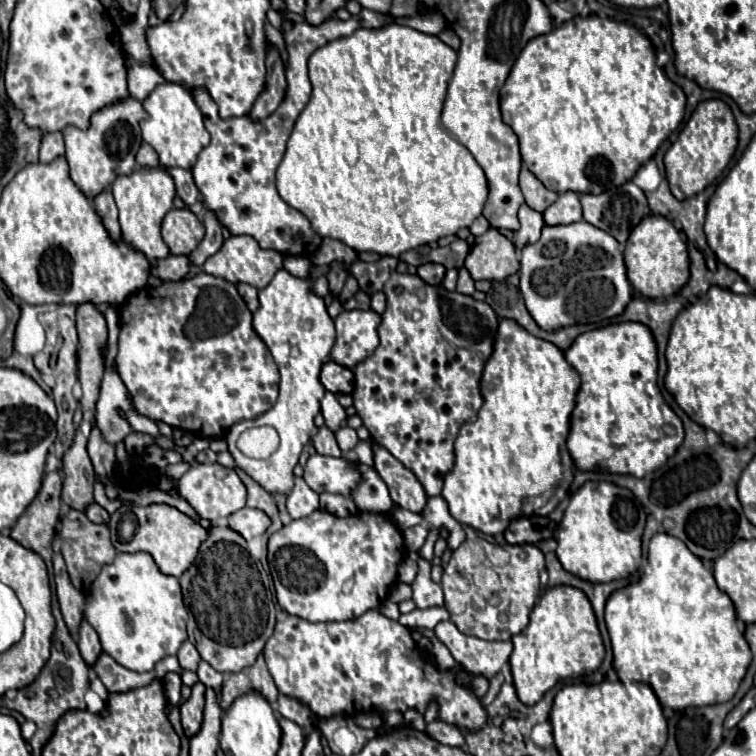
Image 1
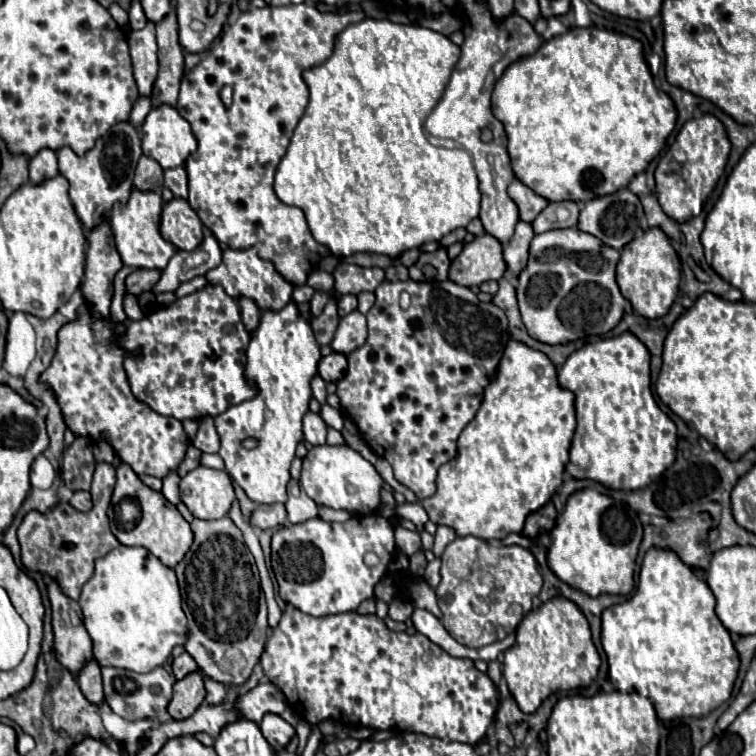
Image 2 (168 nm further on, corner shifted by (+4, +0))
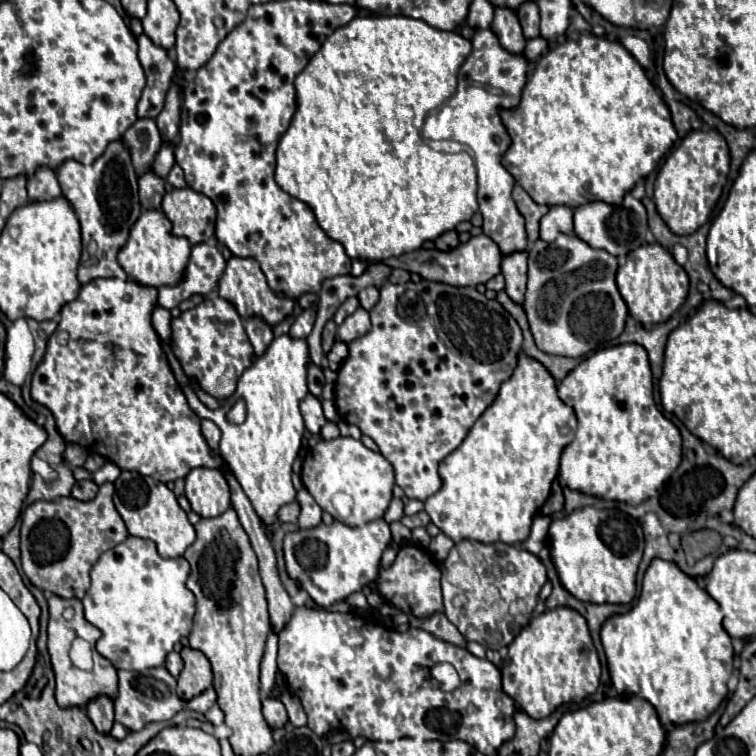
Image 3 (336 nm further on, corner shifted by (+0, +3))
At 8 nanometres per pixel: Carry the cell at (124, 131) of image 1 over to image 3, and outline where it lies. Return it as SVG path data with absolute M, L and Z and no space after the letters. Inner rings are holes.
M115 140L107 146L107 150L91 164L93 172L85 172L85 168L75 160L65 160L57 168L57 178L63 190L63 196L71 202L79 222L81 222L81 234L83 234L83 256L79 266L79 282L89 284L95 278L119 278L125 280L127 274L117 262L117 250L121 248L121 242L129 236L129 226L137 220L137 214L141 214L141 204L137 198L137 170L131 162L131 152L125 146L123 140ZM95 240L97 250L91 256L87 252L87 244ZM93 258L91 266L85 266L85 260Z

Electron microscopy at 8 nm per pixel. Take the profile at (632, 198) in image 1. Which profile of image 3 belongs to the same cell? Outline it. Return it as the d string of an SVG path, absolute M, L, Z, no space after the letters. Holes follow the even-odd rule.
M625 194L621 204L607 202L589 202L585 206L575 208L575 234L585 240L593 248L607 250L617 258L625 258L629 250L635 250L647 240L647 212L645 206L629 194Z

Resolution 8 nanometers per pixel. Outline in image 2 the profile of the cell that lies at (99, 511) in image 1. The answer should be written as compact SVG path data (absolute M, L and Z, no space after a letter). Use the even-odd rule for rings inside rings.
M75 491L69 503L79 509L79 511L89 511L91 509L91 493L89 491Z

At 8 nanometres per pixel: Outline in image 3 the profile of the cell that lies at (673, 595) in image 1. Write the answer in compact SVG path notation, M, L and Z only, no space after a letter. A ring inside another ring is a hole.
M653 558L637 604L625 612L609 618L601 628L601 642L605 648L609 674L619 696L643 696L653 704L663 724L685 724L705 720L727 696L727 682L733 674L735 652L731 636L723 628L723 614L719 604L699 588L695 578L687 576L675 562Z

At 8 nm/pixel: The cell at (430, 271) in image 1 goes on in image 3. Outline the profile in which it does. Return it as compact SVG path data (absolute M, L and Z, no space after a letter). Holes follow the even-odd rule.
M451 230L445 232L445 234L441 234L441 236L435 240L435 246L437 246L437 250L441 250L441 252L449 252L449 250L457 248L457 246L459 246L458 232L456 230Z

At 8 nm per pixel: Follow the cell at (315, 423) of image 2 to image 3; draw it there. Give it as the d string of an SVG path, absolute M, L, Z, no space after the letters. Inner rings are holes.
M307 394L307 398L301 402L301 414L303 414L303 420L305 420L305 426L311 434L319 434L321 428L327 424L325 416L323 416L323 410L321 410L321 402L319 398Z

